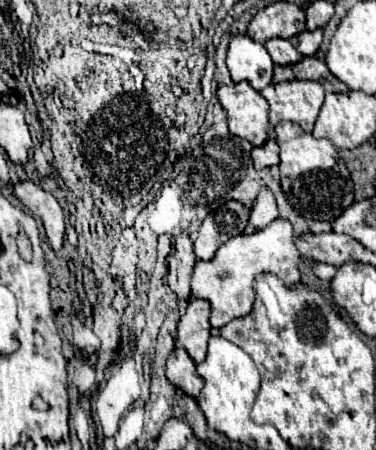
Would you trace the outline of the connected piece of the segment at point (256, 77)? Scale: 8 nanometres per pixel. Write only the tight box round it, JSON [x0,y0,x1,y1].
[226,35,274,91]

